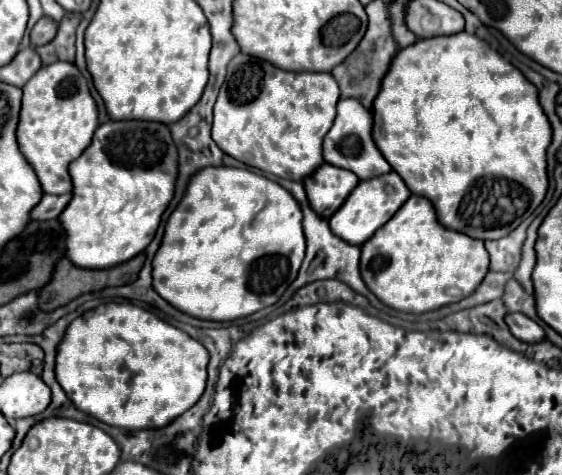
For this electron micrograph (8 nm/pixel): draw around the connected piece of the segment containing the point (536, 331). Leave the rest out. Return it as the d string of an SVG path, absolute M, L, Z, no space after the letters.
M508 312L504 316L504 322L508 324L510 332L522 342L538 342L540 338L544 338L544 330L534 320L530 320L520 312L514 312L514 314Z

